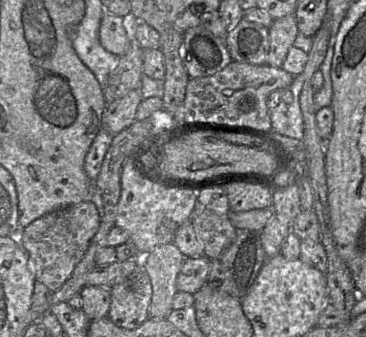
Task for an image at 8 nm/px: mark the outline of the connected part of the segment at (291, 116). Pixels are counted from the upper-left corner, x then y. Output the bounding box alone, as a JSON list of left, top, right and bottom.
[270,73,304,140]

